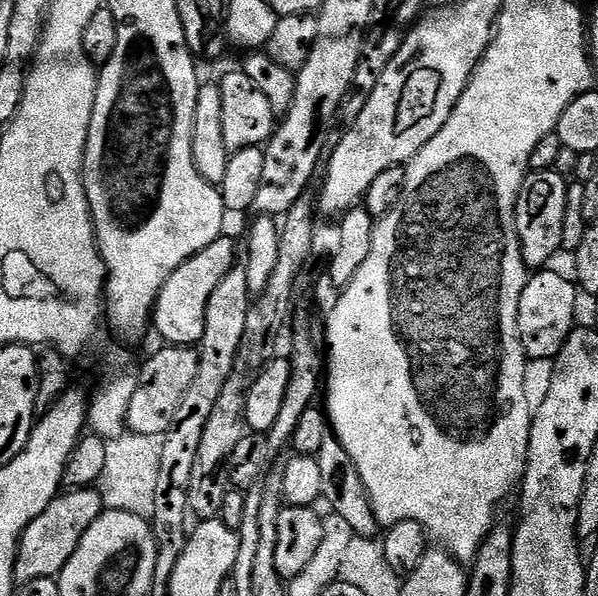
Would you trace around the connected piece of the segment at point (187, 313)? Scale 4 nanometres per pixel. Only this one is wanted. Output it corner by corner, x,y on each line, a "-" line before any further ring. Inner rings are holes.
222,235
210,247
198,251
162,287
162,291
156,296
156,308
152,310
151,324
156,325
160,332
161,342
169,345
199,346
202,339
202,331
206,327
206,303
210,303
210,295
214,295
214,287
226,279
226,275
238,264
236,257
236,245

